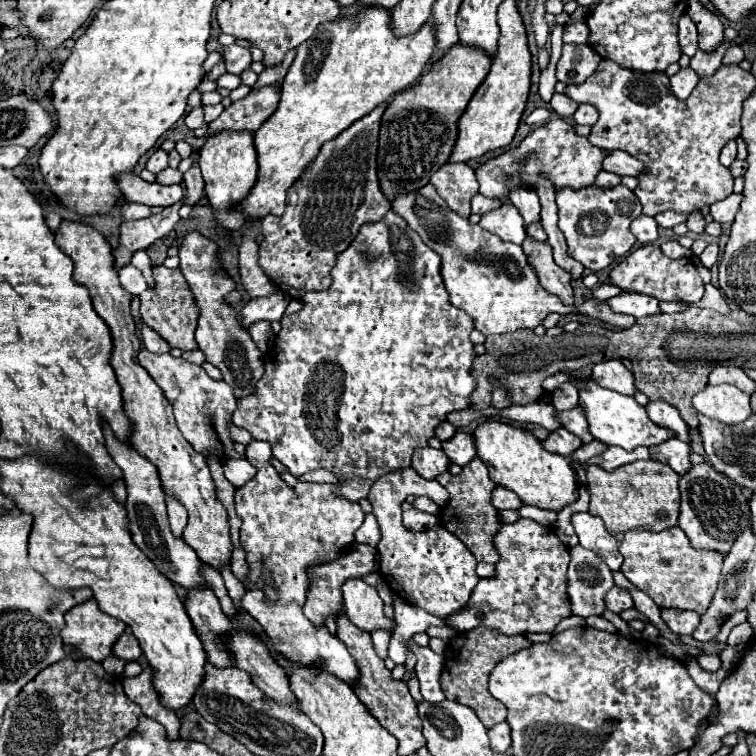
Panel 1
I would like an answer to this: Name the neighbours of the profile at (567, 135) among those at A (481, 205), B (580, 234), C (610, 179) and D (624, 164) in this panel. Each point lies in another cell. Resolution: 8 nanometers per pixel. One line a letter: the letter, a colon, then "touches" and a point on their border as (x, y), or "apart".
A: touches (490, 196)
B: touches (575, 189)
C: touches (597, 175)
D: touches (603, 160)

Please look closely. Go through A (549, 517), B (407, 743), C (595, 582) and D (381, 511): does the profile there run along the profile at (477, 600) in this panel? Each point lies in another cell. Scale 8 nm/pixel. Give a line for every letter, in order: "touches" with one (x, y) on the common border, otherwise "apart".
A: touches (536, 522)
B: apart
C: touches (567, 582)
D: touches (465, 603)

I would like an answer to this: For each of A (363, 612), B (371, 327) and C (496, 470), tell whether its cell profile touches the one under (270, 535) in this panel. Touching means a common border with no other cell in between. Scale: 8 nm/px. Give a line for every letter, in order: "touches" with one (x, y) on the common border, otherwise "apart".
A: apart
B: touches (343, 497)
C: apart

